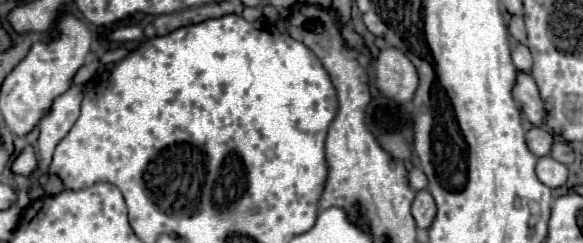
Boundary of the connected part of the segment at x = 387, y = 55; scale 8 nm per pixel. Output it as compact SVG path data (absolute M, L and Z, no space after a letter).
M389 47L377 57L375 85L387 99L405 105L413 99L417 89L417 71L411 61L395 47Z

